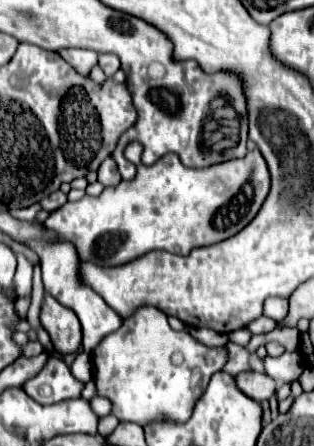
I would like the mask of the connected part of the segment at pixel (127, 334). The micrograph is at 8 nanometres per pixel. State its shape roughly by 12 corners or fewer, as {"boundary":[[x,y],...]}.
{"boundary":[[143,306],[91,356],[119,420],[187,422],[227,348]]}

